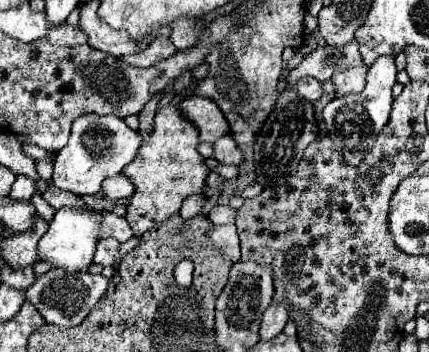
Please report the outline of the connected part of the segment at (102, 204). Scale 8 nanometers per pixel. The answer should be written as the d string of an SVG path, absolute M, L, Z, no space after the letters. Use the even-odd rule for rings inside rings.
M84 195L81 197L86 202L86 204L88 204L88 206L94 210L110 211L110 208L119 202L119 200L95 199L95 197L92 195Z

